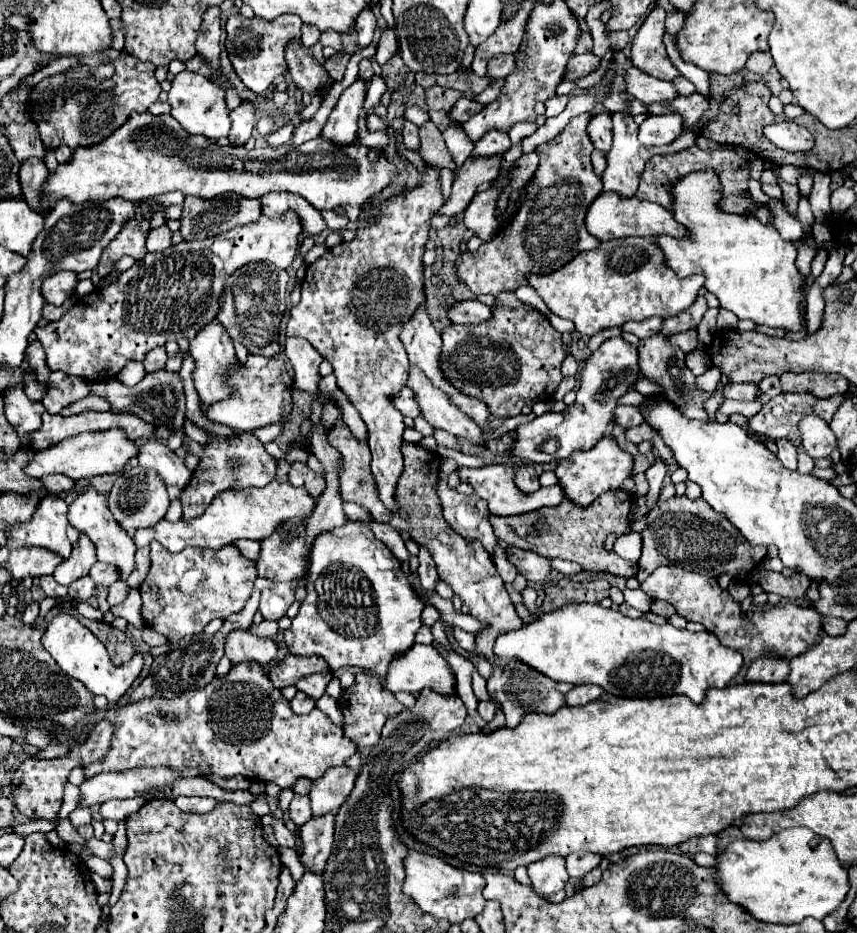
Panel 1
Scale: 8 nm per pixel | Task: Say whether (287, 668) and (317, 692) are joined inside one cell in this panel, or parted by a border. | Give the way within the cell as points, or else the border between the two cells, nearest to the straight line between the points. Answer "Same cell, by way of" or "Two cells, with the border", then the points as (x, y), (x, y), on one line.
Two cells, with the border (295, 685), (302, 677), (305, 677), (306, 675), (311, 675), (312, 673), (323, 673), (329, 670)

